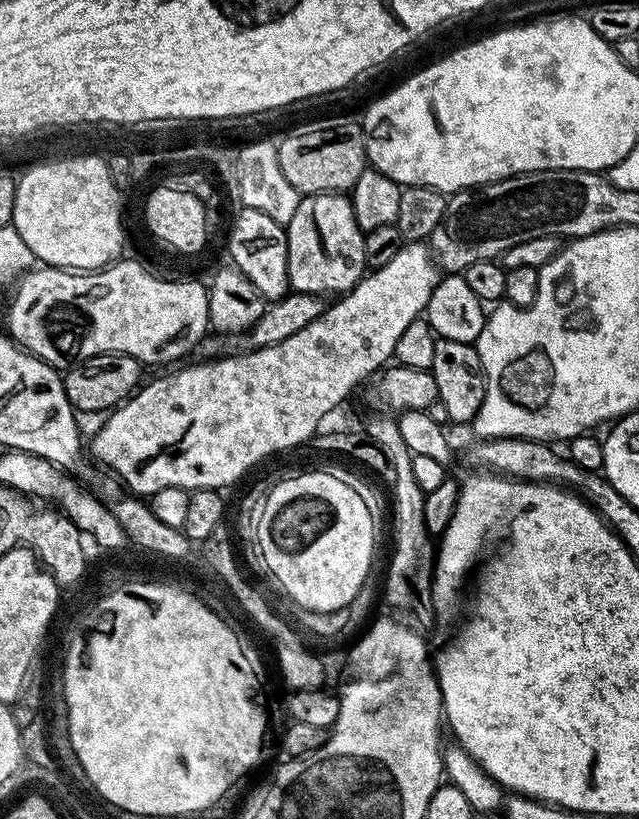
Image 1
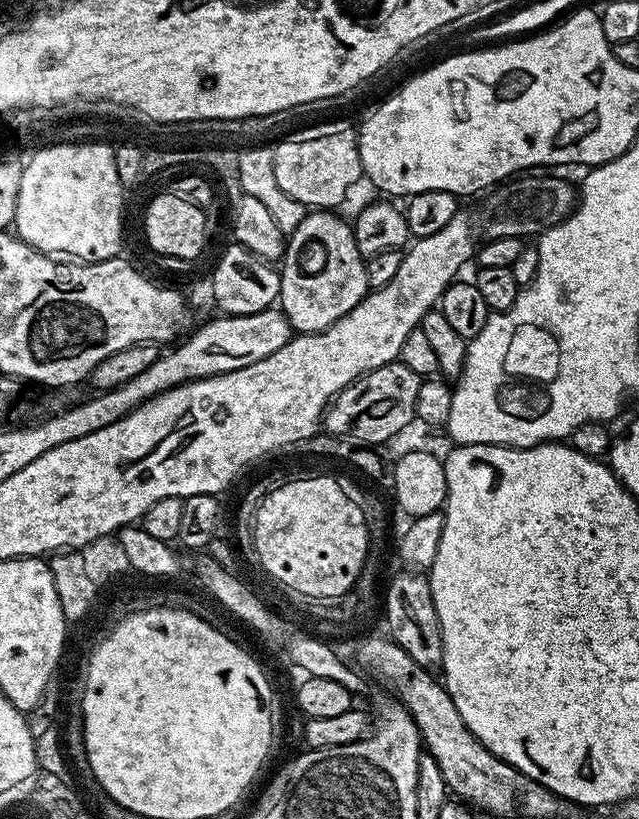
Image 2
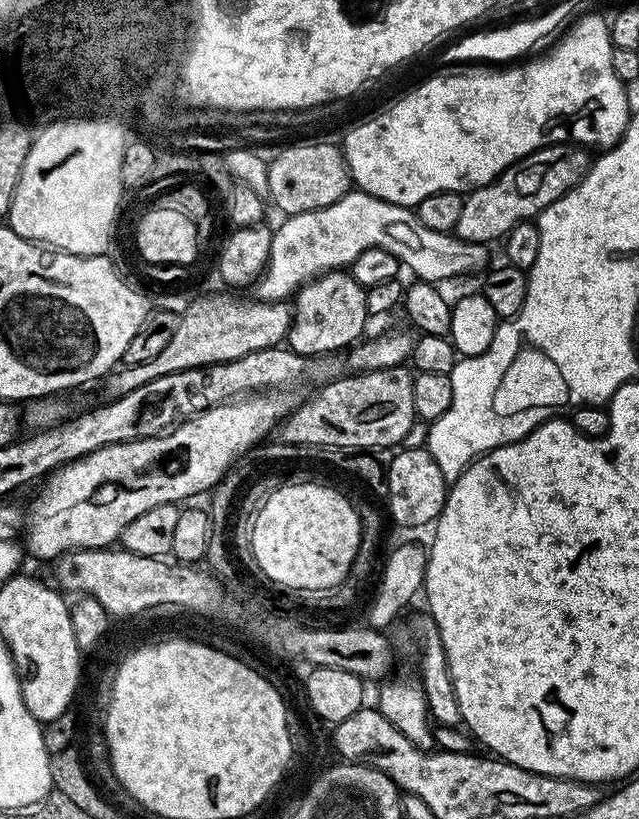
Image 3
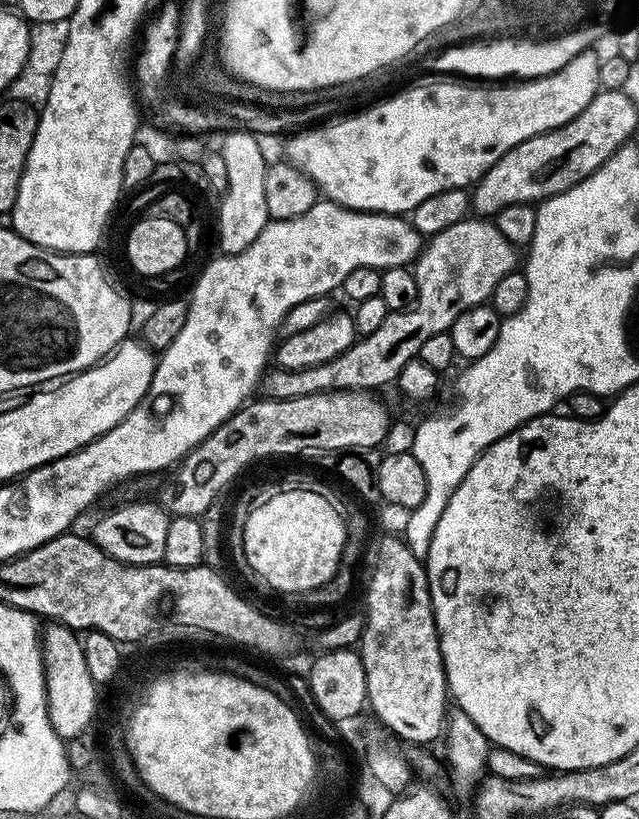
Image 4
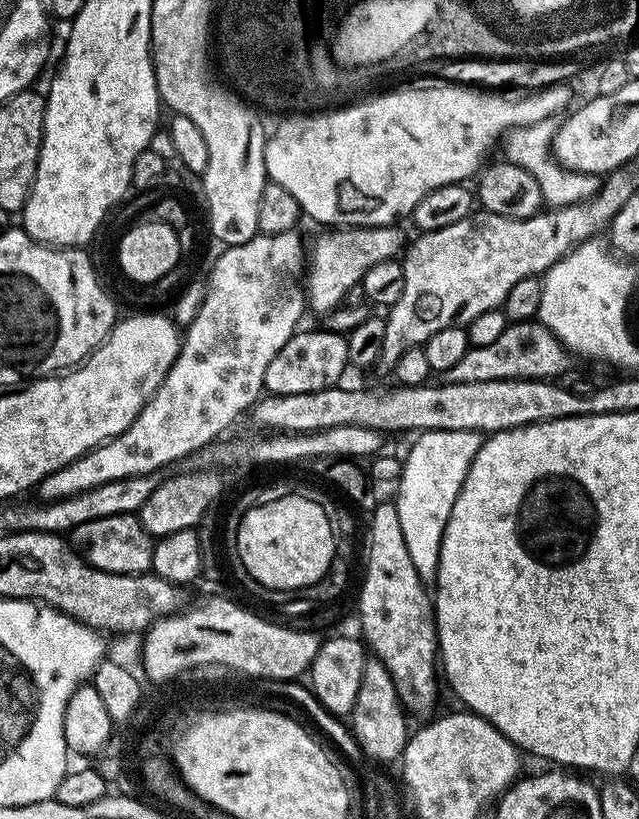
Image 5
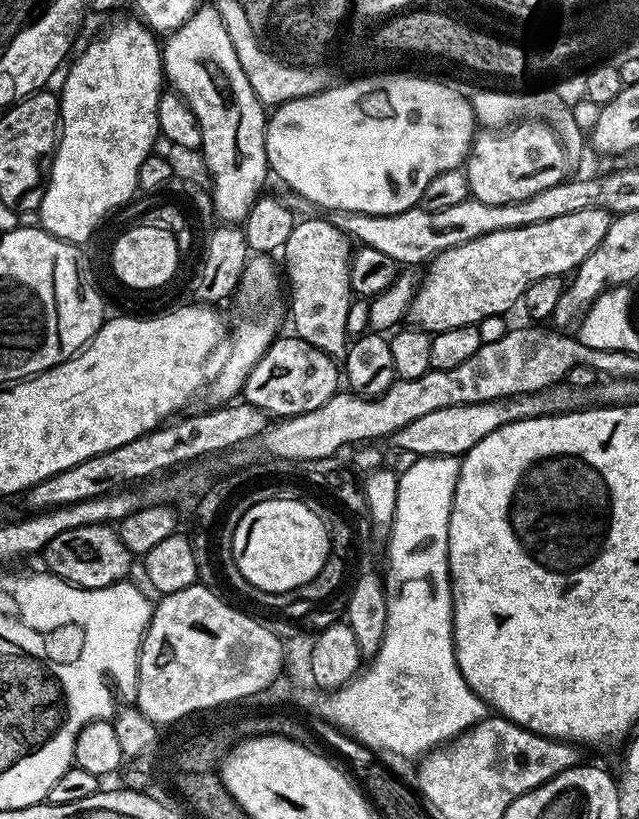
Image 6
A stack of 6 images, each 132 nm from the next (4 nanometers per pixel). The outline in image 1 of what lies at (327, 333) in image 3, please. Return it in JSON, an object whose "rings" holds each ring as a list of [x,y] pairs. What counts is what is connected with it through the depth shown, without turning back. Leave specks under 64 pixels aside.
{"rings":[[[342,192],[301,195],[298,210],[286,226],[288,234],[288,282],[293,292],[321,298],[339,298],[366,275],[365,231],[355,220],[351,199]]]}

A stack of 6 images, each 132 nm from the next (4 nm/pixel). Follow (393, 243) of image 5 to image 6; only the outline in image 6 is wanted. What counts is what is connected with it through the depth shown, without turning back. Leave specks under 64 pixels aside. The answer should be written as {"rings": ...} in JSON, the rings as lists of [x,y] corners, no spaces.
{"rings":[[[311,216],[299,219],[286,240],[286,246],[281,249],[280,256],[284,258],[284,274],[286,282],[290,284],[290,318],[293,333],[318,346],[328,356],[335,360],[342,360],[348,351],[348,335],[346,317],[352,304],[352,288],[349,282],[349,262],[352,253],[352,242],[344,232],[338,230],[328,219]]]}

